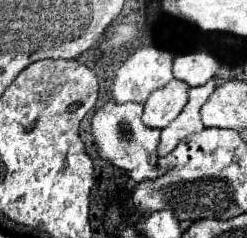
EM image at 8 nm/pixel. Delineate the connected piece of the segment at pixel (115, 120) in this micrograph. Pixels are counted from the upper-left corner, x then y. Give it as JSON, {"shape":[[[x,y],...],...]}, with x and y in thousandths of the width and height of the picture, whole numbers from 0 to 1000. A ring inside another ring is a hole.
{"shape":[[[445,420],[372,487],[372,580],[397,613],[397,647],[453,697],[526,723],[526,748],[543,765],[656,739],[684,710],[640,693],[636,626],[656,546],[575,521],[575,454],[575,437],[478,437]]]}

